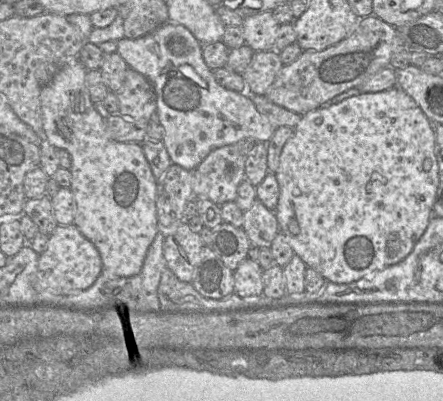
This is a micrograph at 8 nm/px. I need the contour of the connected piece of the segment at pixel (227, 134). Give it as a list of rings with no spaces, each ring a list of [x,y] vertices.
[[[168,21],[151,33],[137,39],[123,37],[117,41],[117,53],[127,65],[144,75],[153,85],[157,99],[155,119],[164,128],[163,143],[172,164],[188,171],[194,171],[206,156],[214,149],[232,145],[241,140],[252,138],[267,142],[276,127],[256,108],[248,92],[236,92],[221,86],[215,79],[213,71],[207,67],[202,44],[183,25]]]

